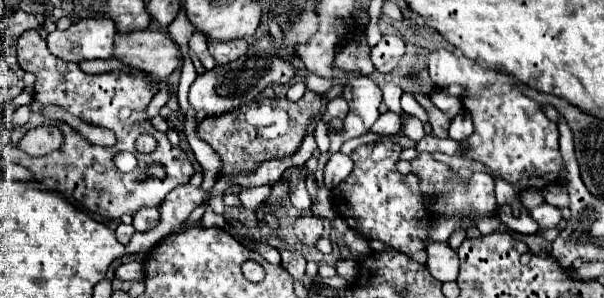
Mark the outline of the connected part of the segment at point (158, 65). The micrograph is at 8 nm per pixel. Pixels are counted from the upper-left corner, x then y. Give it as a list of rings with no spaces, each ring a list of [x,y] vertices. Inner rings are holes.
[[[136,29],[130,33],[118,33],[114,39],[114,59],[120,59],[124,65],[134,67],[138,71],[144,71],[156,79],[168,79],[170,73],[178,67],[180,63],[180,49],[172,41],[168,33],[162,31],[152,31],[152,29]]]

